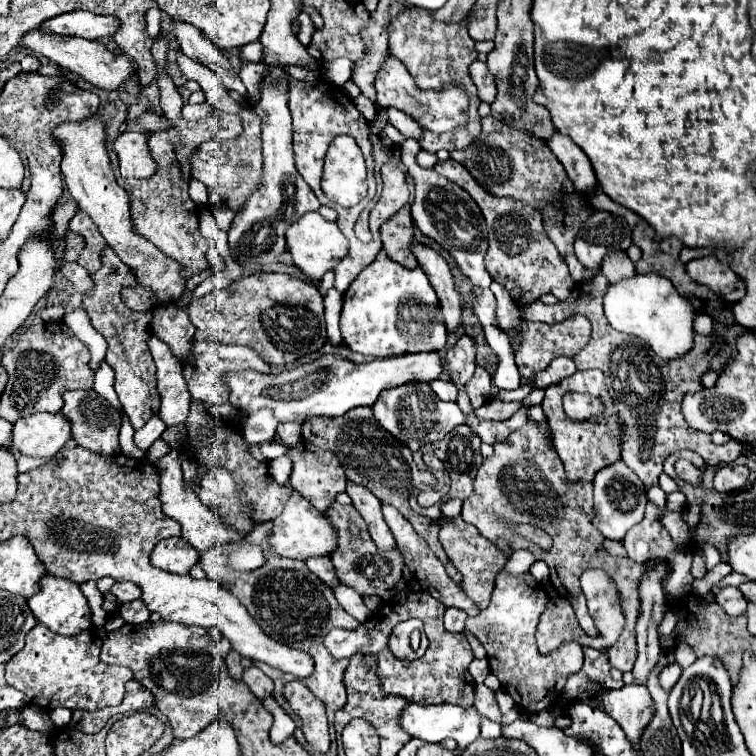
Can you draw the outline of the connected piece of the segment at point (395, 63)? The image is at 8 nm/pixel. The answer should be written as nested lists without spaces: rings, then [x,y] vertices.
[[[387,55],[385,63],[381,65],[375,79],[375,89],[377,89],[377,105],[401,109],[403,113],[411,115],[419,125],[435,123],[441,113],[441,109],[437,111],[435,103],[443,99],[447,101],[447,93],[441,95],[441,91],[417,89],[405,65],[393,55]]]

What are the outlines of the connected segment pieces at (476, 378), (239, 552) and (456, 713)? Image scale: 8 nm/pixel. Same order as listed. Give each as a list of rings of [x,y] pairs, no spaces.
[[[477,367],[473,377],[469,379],[469,383],[465,385],[465,391],[471,399],[473,409],[481,407],[483,403],[487,403],[487,399],[491,395],[491,375],[483,367]]]
[[[247,545],[247,547],[231,547],[231,555],[229,555],[231,567],[239,569],[239,571],[251,571],[257,569],[265,563],[265,557],[261,555],[259,547]]]
[[[409,705],[405,709],[405,713],[401,715],[401,725],[403,729],[407,729],[407,733],[411,737],[417,737],[417,739],[423,739],[423,741],[429,741],[429,743],[439,743],[441,739],[455,739],[459,743],[459,751],[469,745],[471,741],[475,741],[481,733],[481,719],[483,715],[479,713],[477,707],[461,707],[461,705]]]

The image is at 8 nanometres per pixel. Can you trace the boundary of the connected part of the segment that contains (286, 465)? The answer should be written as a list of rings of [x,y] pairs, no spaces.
[[[279,457],[275,461],[271,461],[269,465],[269,473],[277,483],[287,483],[287,477],[291,475],[291,461],[287,461],[285,457]]]

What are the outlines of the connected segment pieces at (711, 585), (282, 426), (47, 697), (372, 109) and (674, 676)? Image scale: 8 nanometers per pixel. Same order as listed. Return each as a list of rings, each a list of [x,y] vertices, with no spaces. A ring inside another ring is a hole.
[[[719,563],[719,565],[715,565],[703,579],[693,581],[693,589],[695,589],[695,593],[699,593],[701,597],[705,597],[705,595],[711,593],[711,591],[715,589],[715,585],[717,585],[725,575],[729,575],[731,571],[733,571],[733,569],[731,569],[729,563]]]
[[[280,423],[274,436],[274,441],[287,446],[296,445],[302,439],[301,425],[298,423]]]
[[[37,623],[31,633],[25,637],[25,647],[7,663],[5,679],[11,687],[25,693],[27,703],[35,703],[43,709],[55,709],[55,707],[67,707],[67,709],[85,709],[95,711],[111,705],[119,705],[125,693],[125,683],[133,679],[133,673],[127,667],[109,667],[101,663],[99,659],[101,651],[101,639],[95,635],[95,629],[85,629],[77,635],[57,635],[51,633],[45,625]]]
[[[359,95],[357,99],[355,99],[355,107],[359,109],[359,113],[367,119],[367,121],[373,121],[375,119],[375,115],[377,115],[377,107],[375,107],[375,103],[365,97],[365,95]]]
[[[671,663],[671,665],[667,665],[667,667],[661,669],[661,673],[659,673],[659,685],[669,693],[675,687],[675,683],[679,681],[679,677],[681,677],[679,665]]]

